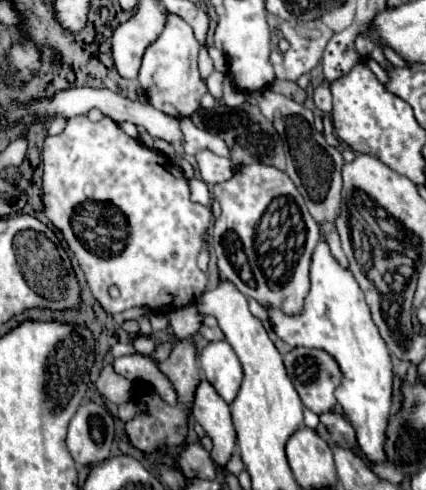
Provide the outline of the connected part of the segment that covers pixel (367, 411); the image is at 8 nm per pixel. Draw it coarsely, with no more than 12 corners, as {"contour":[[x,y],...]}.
{"contour":[[325,242],[301,316],[273,308],[289,346],[323,348],[369,462],[385,462],[389,350],[357,280]]}

